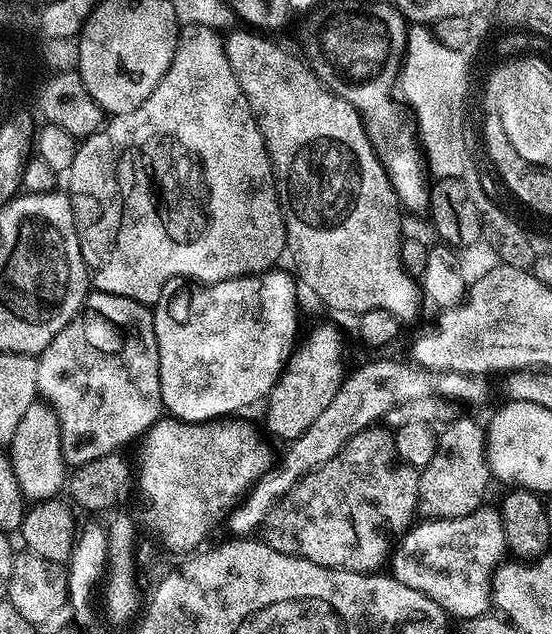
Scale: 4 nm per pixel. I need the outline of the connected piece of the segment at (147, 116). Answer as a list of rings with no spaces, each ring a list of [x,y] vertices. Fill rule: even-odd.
[[[195,28],[187,33],[184,33],[182,37],[180,37],[179,47],[175,49],[173,60],[169,64],[165,76],[161,76],[161,84],[157,84],[157,88],[153,88],[153,92],[149,92],[149,100],[145,100],[145,104],[141,104],[141,108],[137,108],[133,112],[114,115],[110,121],[99,127],[99,131],[96,134],[91,134],[88,138],[84,138],[78,143],[76,156],[73,157],[73,164],[69,171],[69,178],[71,178],[69,197],[71,200],[71,207],[73,208],[73,216],[75,217],[75,227],[79,233],[81,256],[85,260],[88,271],[91,273],[89,278],[90,285],[94,287],[98,293],[123,296],[134,302],[152,304],[151,302],[157,301],[158,298],[162,296],[163,285],[165,285],[166,282],[173,281],[174,278],[196,278],[196,280],[199,281],[199,284],[214,284],[216,282],[224,282],[230,278],[258,276],[276,269],[276,267],[280,265],[279,257],[284,257],[287,248],[287,233],[285,232],[285,224],[283,223],[283,213],[279,207],[279,192],[275,189],[275,175],[271,173],[271,157],[267,151],[267,145],[263,139],[263,134],[259,130],[259,120],[255,117],[255,113],[251,111],[249,100],[245,100],[245,96],[241,92],[241,84],[237,84],[237,76],[233,76],[233,68],[229,68],[229,60],[223,52],[223,42],[220,41],[220,39],[215,39],[218,38],[216,31],[212,29]]]

